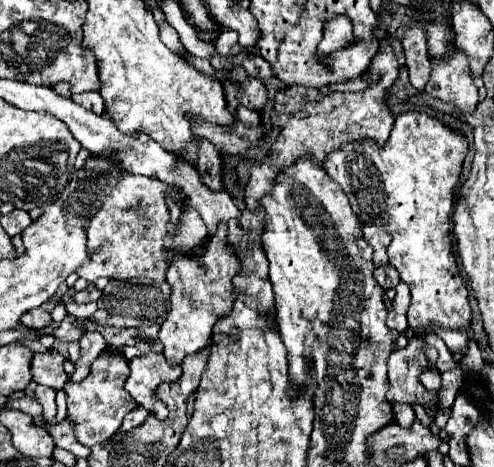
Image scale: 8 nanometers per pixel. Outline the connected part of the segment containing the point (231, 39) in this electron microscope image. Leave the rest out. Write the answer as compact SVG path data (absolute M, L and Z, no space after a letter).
M224 31L222 35L220 35L220 39L216 41L216 49L218 49L218 53L222 53L222 55L238 55L238 53L242 53L244 49L238 45L238 39L236 39L236 33L234 31Z

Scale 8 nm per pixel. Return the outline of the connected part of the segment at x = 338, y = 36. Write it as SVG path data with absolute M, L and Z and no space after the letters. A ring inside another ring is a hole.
M338 15L338 17L326 21L324 23L324 39L320 41L320 45L316 49L316 57L320 57L320 61L324 61L338 49L352 45L352 41L354 41L352 37L354 37L352 21L346 15Z

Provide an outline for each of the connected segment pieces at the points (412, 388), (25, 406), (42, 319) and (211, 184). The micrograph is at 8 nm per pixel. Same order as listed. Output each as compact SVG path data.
M418 337L410 339L404 349L392 351L388 357L388 401L394 403L420 403L438 401L438 393L428 393L420 383L420 373L428 369L428 361L422 353L426 343Z
M24 397L24 399L10 399L8 401L8 407L10 409L16 409L16 411L24 411L26 415L34 417L34 419L42 419L46 423L46 419L42 417L42 405L34 399L34 397Z
M36 307L32 309L30 313L24 313L24 317L20 317L20 323L24 327L32 327L32 329L40 329L40 327L46 327L52 323L52 317L48 311L44 311L42 307Z
M208 139L198 141L198 159L194 163L194 169L198 171L200 181L210 191L224 189L222 187L222 155Z

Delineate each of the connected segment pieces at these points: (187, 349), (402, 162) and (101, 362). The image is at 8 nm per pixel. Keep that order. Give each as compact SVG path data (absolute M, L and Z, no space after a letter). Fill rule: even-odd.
M220 225L216 235L210 237L208 249L204 249L204 265L196 265L196 261L184 261L184 257L180 257L180 261L172 261L168 269L166 281L172 287L172 309L160 327L160 343L164 345L164 357L172 367L182 365L184 357L202 351L210 341L216 321L232 311L232 303L236 299L232 279L240 269L240 261L232 257L232 251L226 245L226 235L228 227Z
M406 111L406 113L400 113L396 117L396 123L392 127L392 133L390 133L390 139L384 143L384 145L378 145L376 141L372 139L360 139L360 141L352 141L352 143L346 143L344 147L340 149L334 149L332 153L328 153L324 157L324 169L326 173L344 189L344 193L348 195L350 199L350 205L352 205L352 211L360 217L360 221L364 223L374 223L374 225L382 225L384 231L388 231L392 235L392 243L388 247L388 257L390 257L390 263L398 269L402 281L410 287L410 293L412 293L412 305L408 309L408 323L410 327L420 333L422 329L430 331L430 325L432 323L438 323L440 327L444 329L466 329L470 325L470 319L472 319L472 313L470 313L470 303L468 303L468 289L462 281L462 275L460 275L460 269L458 269L458 263L456 263L456 257L454 257L454 251L452 251L452 213L454 213L454 189L456 185L460 183L460 175L462 175L462 163L464 163L464 157L466 157L466 151L468 151L468 141L466 137L460 133L460 131L454 131L450 127L446 127L440 119L428 115L426 111Z
M106 347L96 361L90 367L90 375L82 379L80 383L66 383L64 393L66 393L66 403L68 403L68 419L72 421L72 431L78 443L92 447L98 443L108 441L122 425L122 419L136 409L136 401L128 395L124 389L124 383L128 379L128 359L124 357L122 347ZM112 353L116 361L112 361Z

